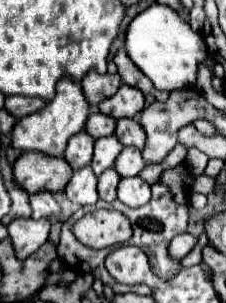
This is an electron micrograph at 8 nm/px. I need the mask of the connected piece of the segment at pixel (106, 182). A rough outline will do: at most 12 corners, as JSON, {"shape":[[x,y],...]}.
{"shape":[[109,168],[99,176],[97,192],[105,202],[117,198],[119,174]]}

